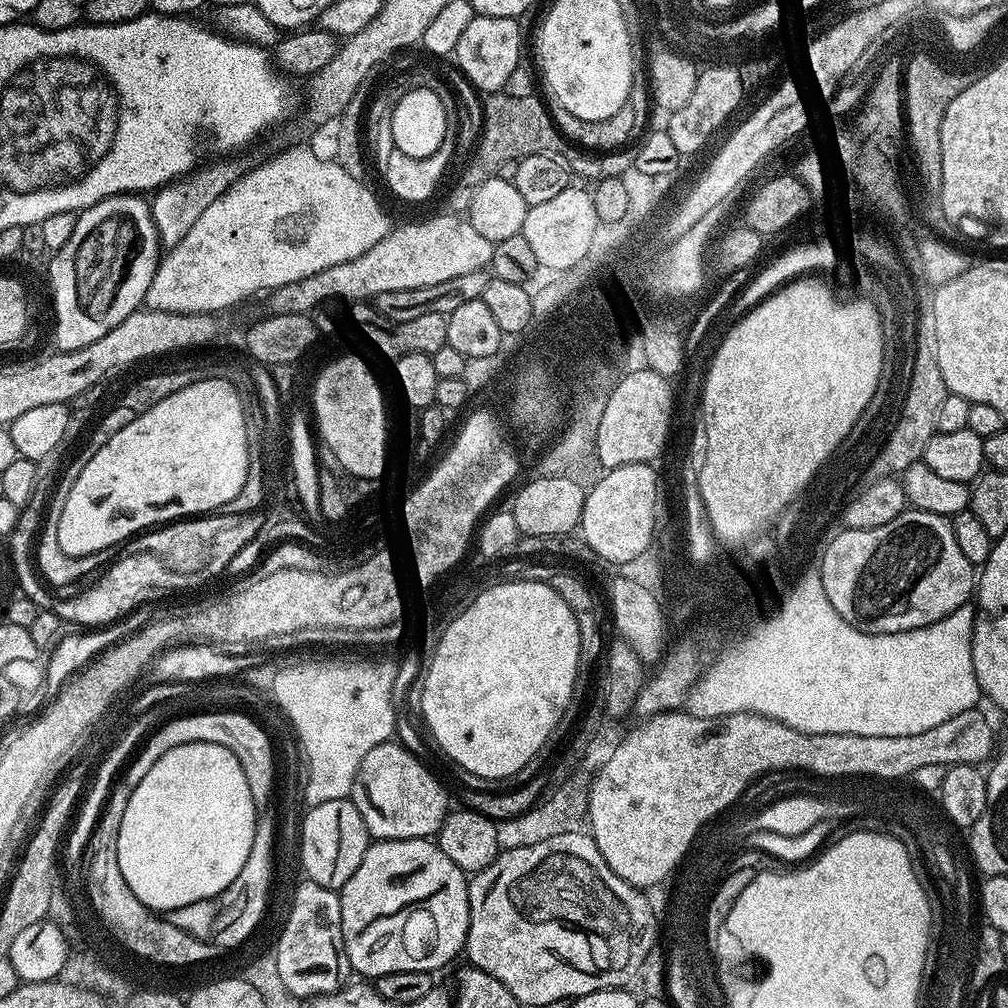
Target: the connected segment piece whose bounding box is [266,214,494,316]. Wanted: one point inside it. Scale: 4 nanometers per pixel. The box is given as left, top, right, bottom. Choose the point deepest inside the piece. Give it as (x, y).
(435, 250)

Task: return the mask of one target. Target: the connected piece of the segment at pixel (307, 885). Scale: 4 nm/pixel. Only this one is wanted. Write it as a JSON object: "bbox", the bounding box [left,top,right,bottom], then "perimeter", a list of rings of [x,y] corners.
{"bbox":[274,882,352,998],"perimeter":[[[303,882],[296,888],[292,896],[292,913],[280,932],[280,941],[274,944],[278,958],[278,971],[290,993],[299,998],[315,998],[328,996],[349,983],[352,967],[346,954],[346,946],[342,938],[342,906],[340,897],[326,886],[311,882]]]}

